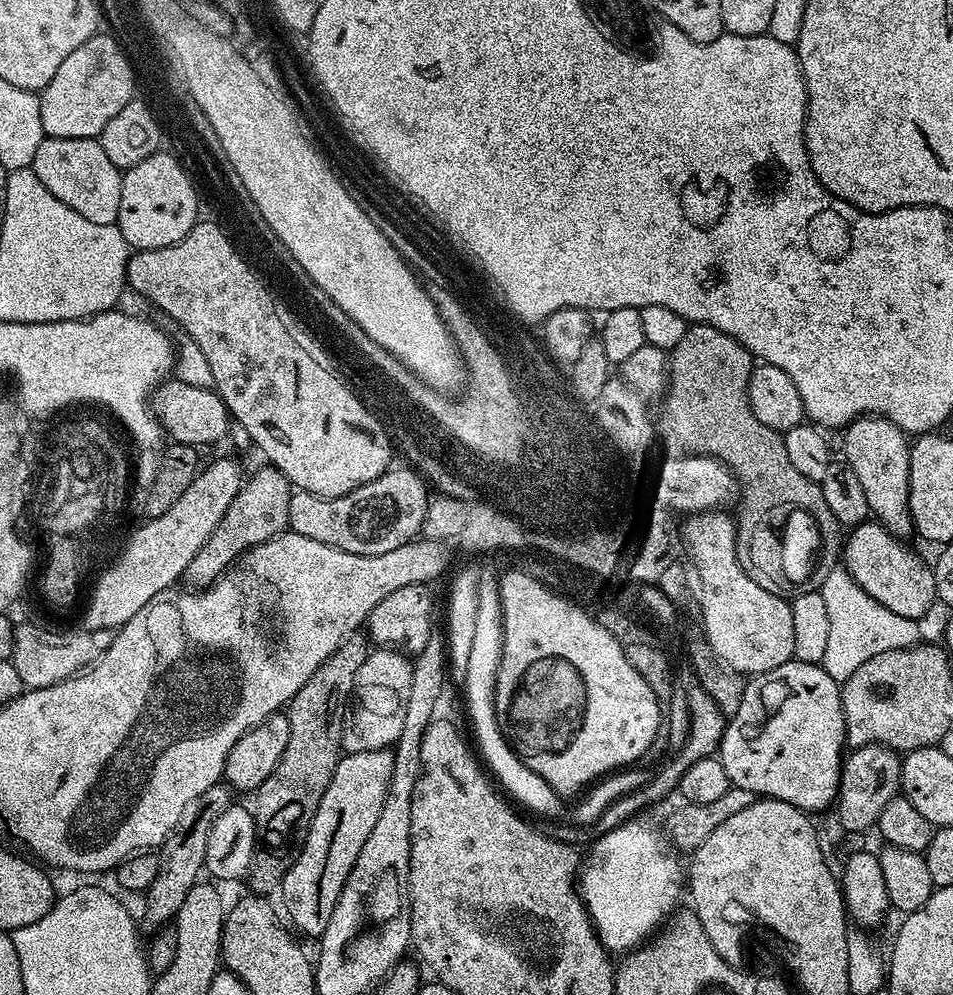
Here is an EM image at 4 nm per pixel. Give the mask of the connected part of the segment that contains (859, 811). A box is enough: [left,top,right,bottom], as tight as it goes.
[834,744,902,833]

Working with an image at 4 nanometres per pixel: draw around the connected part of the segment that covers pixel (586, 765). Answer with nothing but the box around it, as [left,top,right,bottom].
[496,570,662,797]

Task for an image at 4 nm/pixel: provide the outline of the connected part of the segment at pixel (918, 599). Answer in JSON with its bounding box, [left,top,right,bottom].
[842,522,937,622]

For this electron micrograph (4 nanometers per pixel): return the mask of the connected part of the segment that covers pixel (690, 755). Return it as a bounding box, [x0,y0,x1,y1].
[550,698,726,846]

